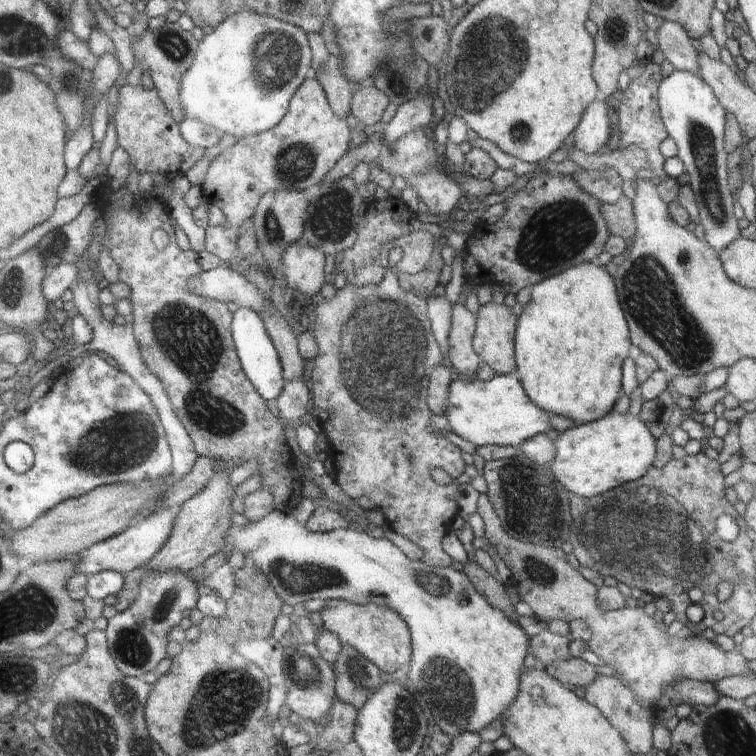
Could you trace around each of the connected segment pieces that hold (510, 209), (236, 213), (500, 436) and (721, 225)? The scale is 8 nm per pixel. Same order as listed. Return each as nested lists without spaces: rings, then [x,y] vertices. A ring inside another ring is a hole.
[[[547,172],[530,173],[525,186],[506,200],[506,211],[496,224],[477,222],[473,225],[472,236],[466,242],[462,252],[464,274],[467,284],[486,283],[512,286],[509,292],[517,294],[522,288],[540,284],[549,276],[564,272],[567,268],[593,262],[605,251],[605,244],[611,235],[606,218],[602,216],[600,200],[584,192],[572,175],[552,174]]]
[[[312,76],[302,83],[294,96],[294,104],[290,104],[290,116],[286,116],[286,120],[282,120],[276,128],[262,132],[262,136],[236,142],[230,152],[216,156],[216,162],[211,161],[206,173],[208,186],[204,188],[208,194],[224,194],[223,200],[216,202],[226,216],[226,224],[208,226],[205,230],[206,244],[201,248],[227,265],[238,257],[238,230],[248,218],[253,217],[262,196],[285,185],[292,190],[303,191],[320,184],[348,150],[348,122],[338,118],[338,114],[326,102],[325,90],[322,90],[323,86],[316,79]]]
[[[496,375],[489,381],[478,378],[454,380],[446,394],[446,411],[442,414],[452,432],[476,447],[502,445],[517,449],[540,432],[552,433],[548,415],[530,400],[521,381],[509,375]]]
[[[674,71],[662,80],[660,91],[661,117],[669,136],[678,148],[677,157],[685,166],[684,179],[690,184],[698,206],[705,241],[720,255],[740,234],[736,216],[732,214],[732,196],[728,188],[728,156],[724,150],[726,110],[710,85],[697,74]]]

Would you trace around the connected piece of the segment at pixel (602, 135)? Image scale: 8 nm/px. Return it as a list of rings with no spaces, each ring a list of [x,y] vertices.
[[[607,99],[594,100],[590,108],[586,108],[585,115],[582,116],[581,123],[574,130],[572,143],[575,148],[589,155],[596,153],[600,146],[604,146],[611,138],[612,122],[608,116]]]

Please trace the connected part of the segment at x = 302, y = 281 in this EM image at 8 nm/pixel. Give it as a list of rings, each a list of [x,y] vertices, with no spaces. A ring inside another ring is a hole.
[[[301,240],[285,244],[281,256],[281,279],[291,287],[310,296],[324,286],[324,254],[320,248],[308,246]]]

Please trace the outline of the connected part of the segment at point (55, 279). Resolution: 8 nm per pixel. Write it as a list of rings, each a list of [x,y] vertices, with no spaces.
[[[64,262],[52,269],[44,279],[44,292],[50,302],[70,297],[79,275],[80,269],[74,262]]]

